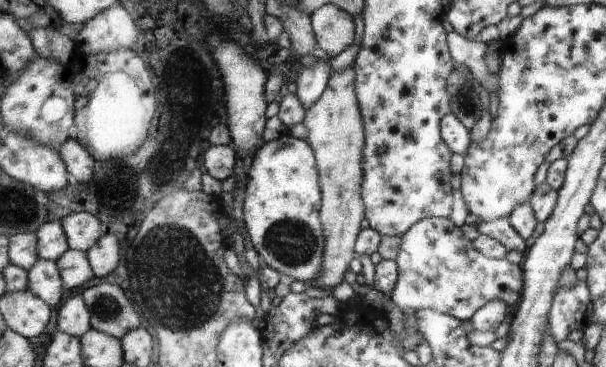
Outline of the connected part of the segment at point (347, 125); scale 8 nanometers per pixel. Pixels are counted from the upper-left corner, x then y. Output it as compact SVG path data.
M349 65L344 70L332 72L327 89L317 99L317 103L306 109L304 115L303 124L308 131L306 142L314 150L318 172L321 174L321 219L326 252L323 253L323 271L319 273L316 283L322 289L333 289L343 281L343 275L349 269L349 261L357 255L353 253L353 245L356 244L357 235L361 235L359 231L365 217L361 197L365 133L357 96L355 69Z

